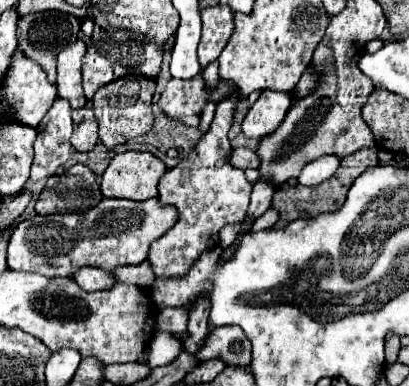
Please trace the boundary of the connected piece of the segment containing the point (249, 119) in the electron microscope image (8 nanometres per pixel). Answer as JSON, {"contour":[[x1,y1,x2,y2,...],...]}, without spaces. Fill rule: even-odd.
{"contour":[[263,90,241,124,243,134,257,140,259,136,270,134,285,118,289,106,291,106,291,94]]}

